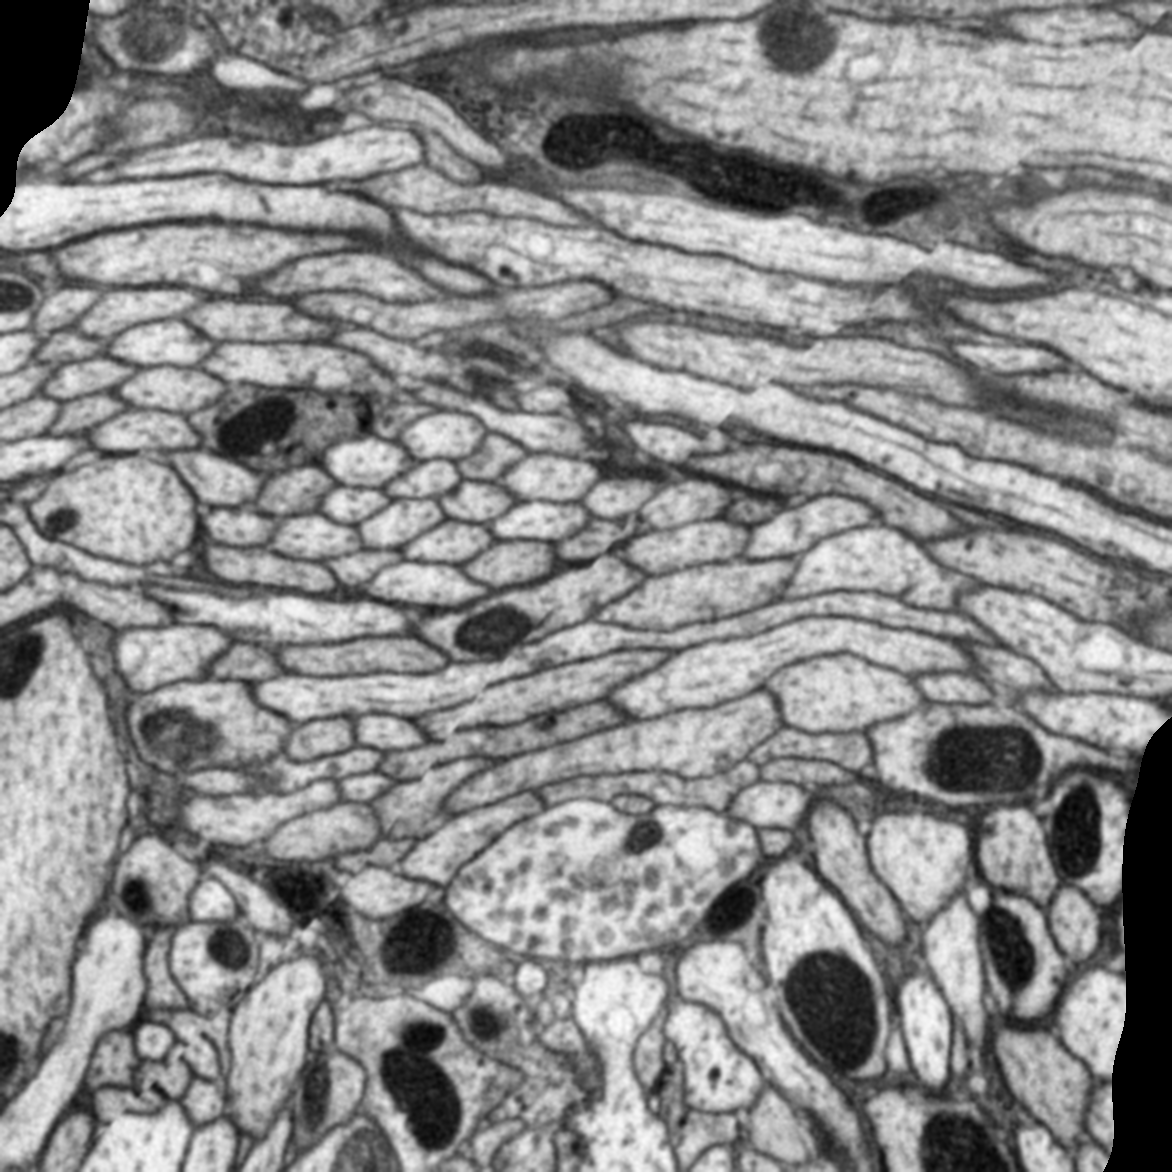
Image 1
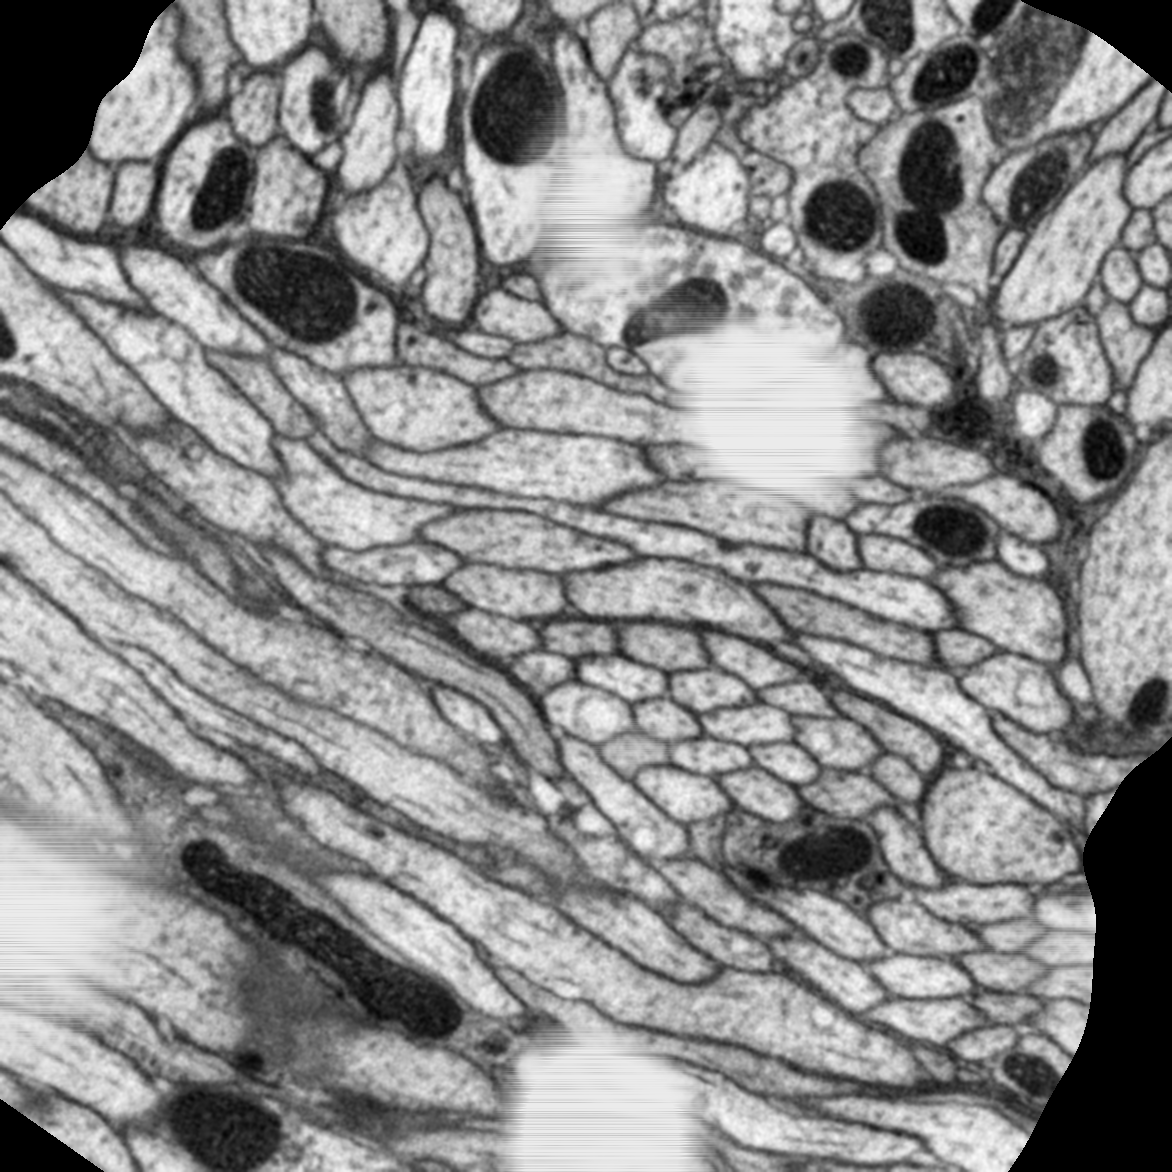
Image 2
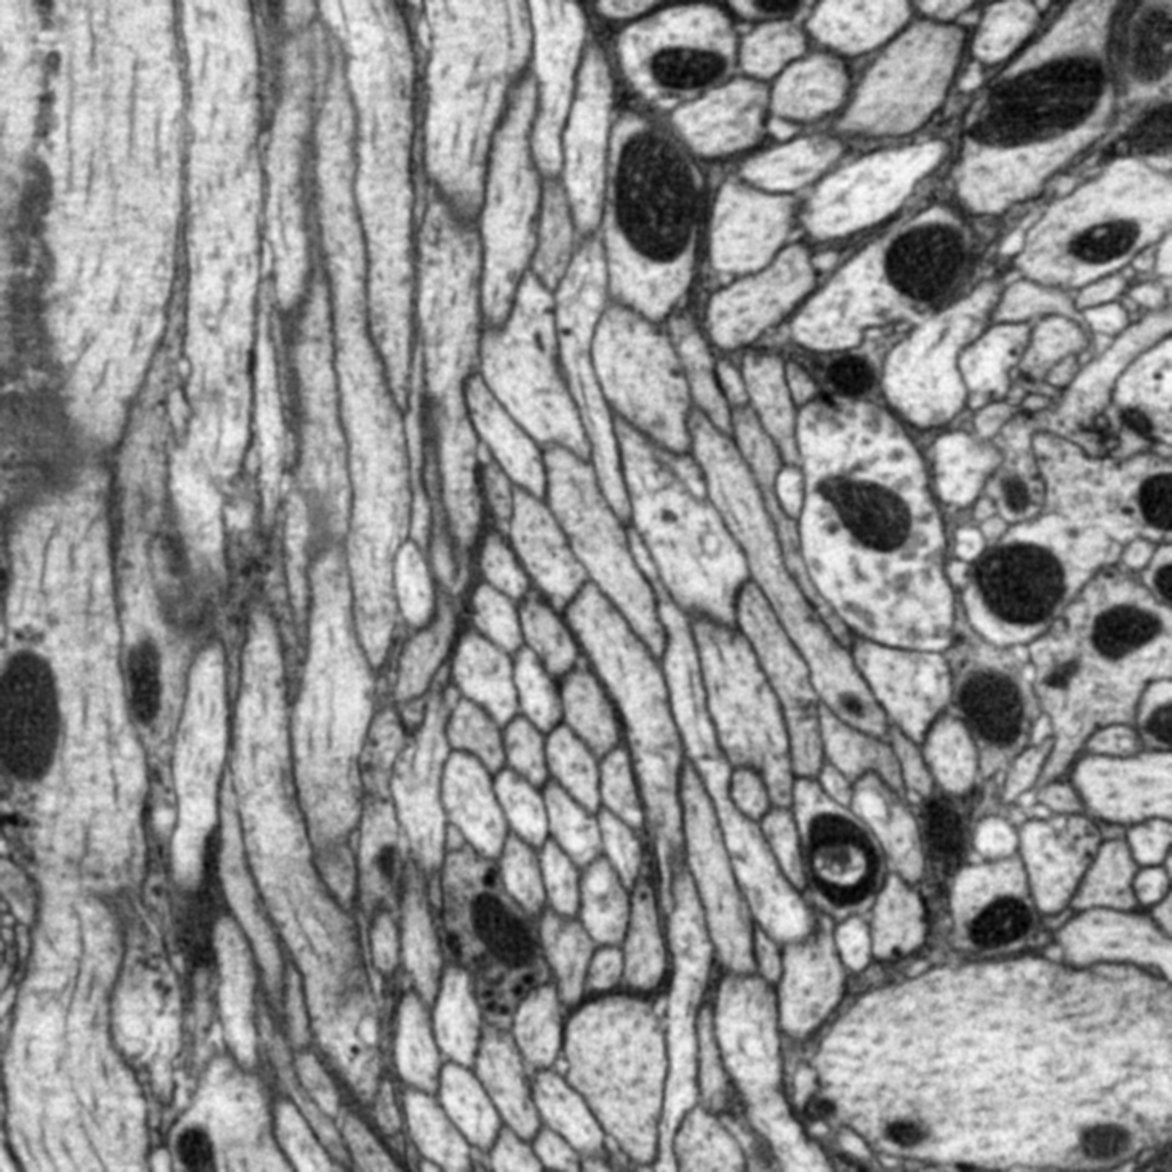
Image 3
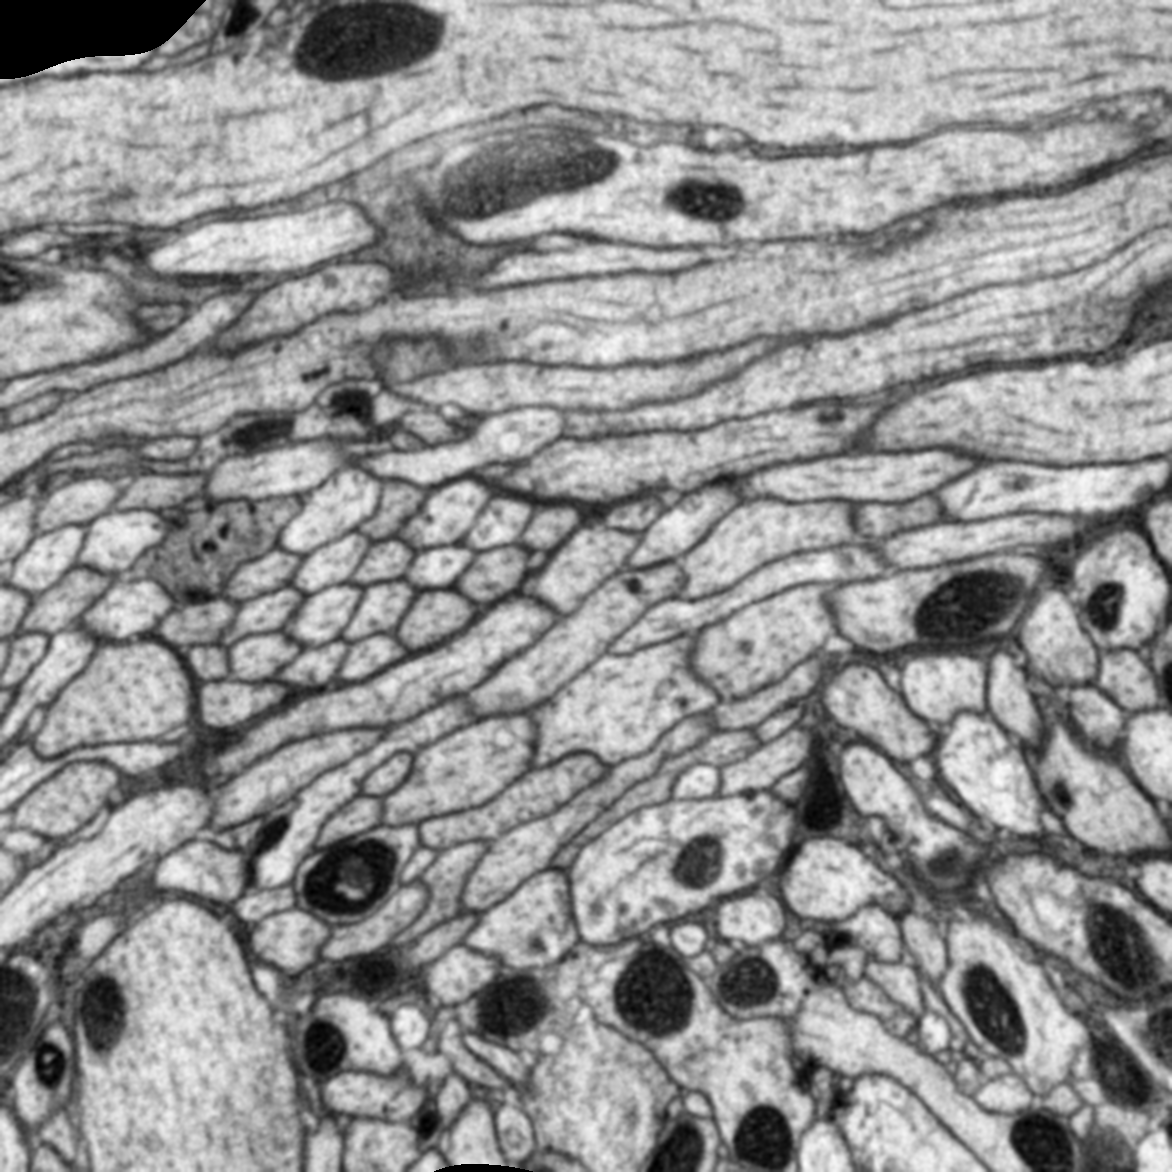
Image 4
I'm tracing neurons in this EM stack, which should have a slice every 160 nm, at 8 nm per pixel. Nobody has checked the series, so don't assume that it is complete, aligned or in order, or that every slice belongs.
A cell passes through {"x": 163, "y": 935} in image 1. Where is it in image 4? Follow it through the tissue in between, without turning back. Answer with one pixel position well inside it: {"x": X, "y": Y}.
{"x": 372, "y": 1147}

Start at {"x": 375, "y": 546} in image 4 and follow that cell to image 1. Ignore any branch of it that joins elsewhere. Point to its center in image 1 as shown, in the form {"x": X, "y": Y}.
{"x": 477, "y": 502}

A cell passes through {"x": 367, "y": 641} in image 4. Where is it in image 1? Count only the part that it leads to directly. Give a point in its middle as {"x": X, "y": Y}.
{"x": 441, "y": 585}

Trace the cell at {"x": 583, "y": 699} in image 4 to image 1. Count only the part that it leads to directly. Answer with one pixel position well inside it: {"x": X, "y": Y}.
{"x": 715, "y": 672}

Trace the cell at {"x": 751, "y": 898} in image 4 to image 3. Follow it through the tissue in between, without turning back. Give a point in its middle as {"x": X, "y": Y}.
{"x": 961, "y": 465}

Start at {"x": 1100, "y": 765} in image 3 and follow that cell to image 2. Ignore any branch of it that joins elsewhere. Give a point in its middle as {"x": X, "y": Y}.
{"x": 1057, "y": 264}

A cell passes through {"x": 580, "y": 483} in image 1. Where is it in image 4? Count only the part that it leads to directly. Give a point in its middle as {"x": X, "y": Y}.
{"x": 447, "y": 513}

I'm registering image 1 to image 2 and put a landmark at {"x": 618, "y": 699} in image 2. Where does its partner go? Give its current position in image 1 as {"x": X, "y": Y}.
{"x": 510, "y": 498}

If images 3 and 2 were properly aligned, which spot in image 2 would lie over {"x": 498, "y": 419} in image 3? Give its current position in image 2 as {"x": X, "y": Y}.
{"x": 399, "y": 562}

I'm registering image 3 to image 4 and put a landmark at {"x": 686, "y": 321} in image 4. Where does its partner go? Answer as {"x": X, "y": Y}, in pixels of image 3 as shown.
{"x": 322, "y": 433}

